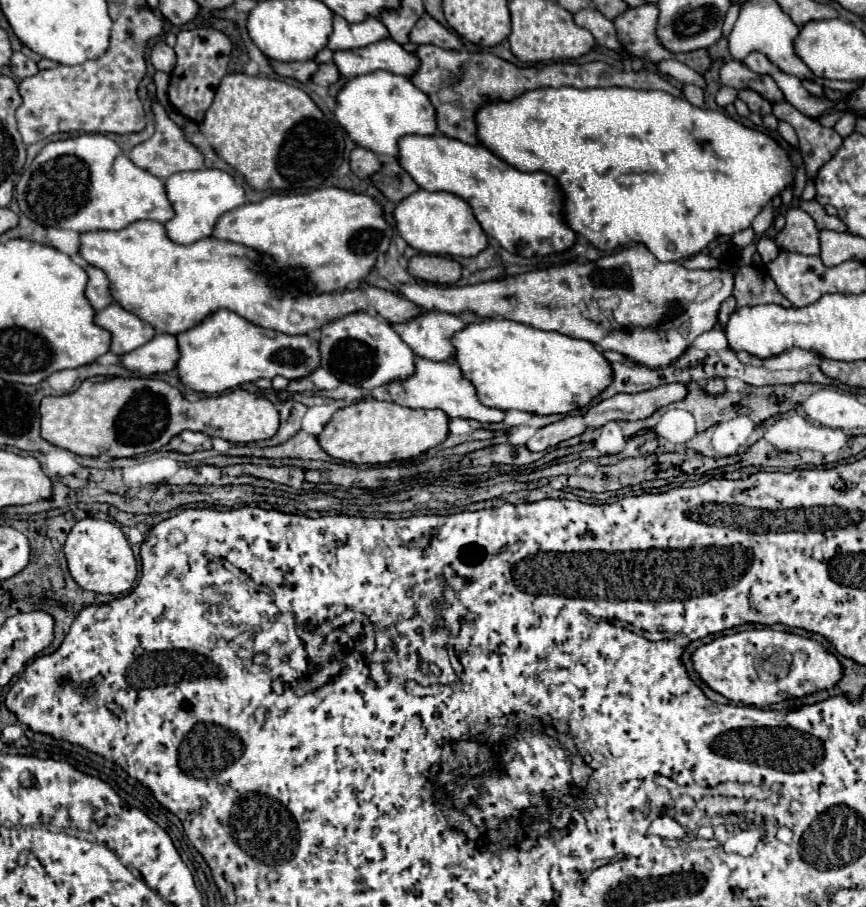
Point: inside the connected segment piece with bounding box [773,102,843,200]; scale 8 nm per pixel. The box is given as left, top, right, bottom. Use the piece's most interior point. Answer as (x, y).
(818, 143)

